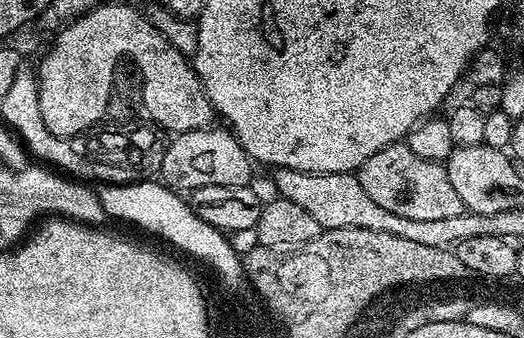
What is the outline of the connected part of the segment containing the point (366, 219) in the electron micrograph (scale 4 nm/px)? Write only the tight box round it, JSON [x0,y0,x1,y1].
[275,168,488,248]

